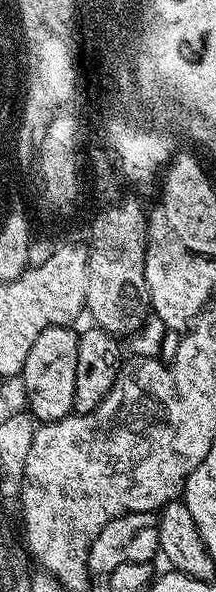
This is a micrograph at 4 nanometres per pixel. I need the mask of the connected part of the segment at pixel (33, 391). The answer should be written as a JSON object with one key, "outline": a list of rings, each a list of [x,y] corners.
{"outline":[[[48,325],[31,343],[27,363],[19,374],[26,389],[26,406],[34,422],[58,421],[73,413],[75,403],[75,363],[79,363],[79,333],[67,325]]]}

